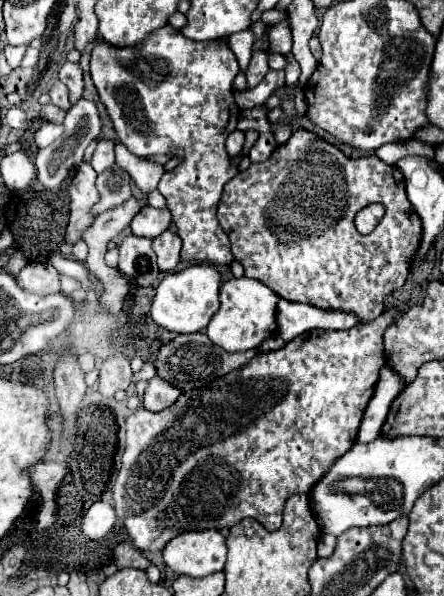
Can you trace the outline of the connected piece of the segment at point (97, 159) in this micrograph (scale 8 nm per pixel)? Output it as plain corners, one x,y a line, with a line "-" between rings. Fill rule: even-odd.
100,140
96,150
94,150
90,164
98,174
104,172
110,164
114,164
114,142
112,140

